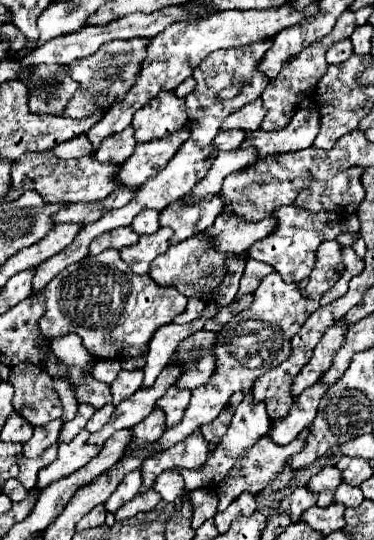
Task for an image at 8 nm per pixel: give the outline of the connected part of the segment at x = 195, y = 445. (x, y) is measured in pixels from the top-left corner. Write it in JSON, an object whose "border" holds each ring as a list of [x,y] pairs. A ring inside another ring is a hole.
{"border":[[[196,429],[194,433],[190,433],[184,441],[176,443],[174,447],[148,457],[142,463],[142,491],[148,491],[154,483],[154,479],[166,471],[166,469],[174,469],[174,467],[184,467],[184,469],[194,469],[200,467],[206,461],[208,455],[208,443],[202,437],[202,433]]]}

